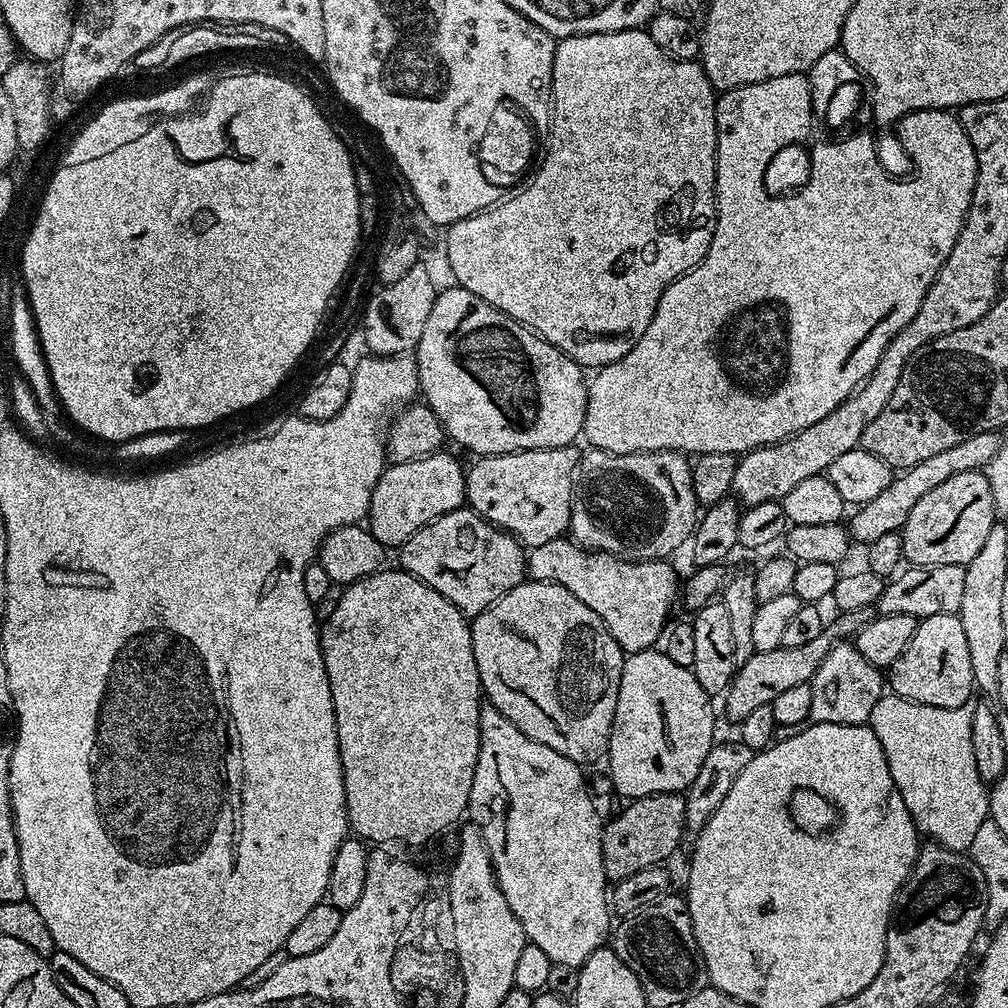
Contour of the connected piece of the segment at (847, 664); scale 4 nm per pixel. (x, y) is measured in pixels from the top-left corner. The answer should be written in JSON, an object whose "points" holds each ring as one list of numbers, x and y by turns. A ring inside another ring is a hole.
{"points":[[853,643,834,644,818,666,812,679,809,719,816,724,858,725,865,724,874,706,884,695,886,682,881,669,866,661]]}

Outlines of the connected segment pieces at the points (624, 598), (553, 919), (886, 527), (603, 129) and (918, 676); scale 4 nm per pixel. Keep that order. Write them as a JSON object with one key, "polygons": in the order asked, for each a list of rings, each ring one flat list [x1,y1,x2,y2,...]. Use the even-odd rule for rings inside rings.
{"polygons":[[[561,538,531,549,526,556,526,572,531,579,566,586,574,598,586,602,602,618,622,651,631,654,657,647,669,623,668,615,675,604,677,607,678,580,676,584,676,572,668,563,667,559,623,560,608,552,584,548,571,538]],[[491,706,481,707,480,710,480,749,478,750,478,766,474,766,474,786,470,786,470,798,468,799,467,819,478,826,482,838,488,847,488,853,492,859,492,870,496,874,496,881,506,894,506,902,510,902,510,910,514,910,514,918,522,922,524,939,529,944,538,946,552,960,553,964,570,966,579,969,594,954,594,950,605,947,610,936,610,924,608,928,608,916,610,917,610,881,603,868,602,836,604,824,600,820,600,812,588,793,588,784,584,781,585,769,576,764,566,754,558,754,558,750,550,750,550,746,542,746,542,742,534,742,534,738,526,738,506,714,502,714,497,708]],[[999,431,974,434,962,442,958,442,958,446,950,446,947,450,941,450,939,454,926,458,926,462,916,464,913,468,903,469,892,479,890,486,886,486,886,490,882,490,882,494,878,494,878,498,870,498,870,502,859,505,853,511,856,513,852,516,852,524,850,523,851,539,855,543,857,540,861,546,867,546,878,542,878,538,882,538,882,534,900,532,906,518,910,518,910,510,914,510,914,505,925,494,930,494,930,490,934,490,934,486,942,486,942,482,946,482,946,478,954,478,954,474,984,470,997,454,1001,446,1001,439]],[[634,28,630,30,618,30,617,32,591,32,590,34,578,34,577,36,563,37,557,43,554,50,554,66,552,67,552,115,550,117,550,135,546,141,544,155,540,162,540,167,532,173,530,179,519,190,513,191,511,195,493,204,490,208,485,208,483,212,475,212,473,216,467,216,465,220,451,225,447,229,448,232,448,268,452,271,452,276,459,287,470,290,470,294,474,294,478,298,482,298,482,302,486,302,490,306,494,306,498,310,502,310,502,314,506,314,510,318,514,318,519,324,529,328,531,332,543,338,546,342,550,342,558,350,562,350,568,355,574,363,583,366,588,370,599,370,608,364,618,362,618,358,625,351,626,344,619,340,619,336,624,336,628,332,629,345,636,344,638,338,642,338,642,334,646,334,646,326,650,326,650,318,654,318,654,310,658,306,658,302,662,298,664,289,679,278,684,276,694,266,698,266,698,262,702,262,702,258,706,254,706,250,710,250,710,242,714,234,714,226,716,225,716,101,718,99,717,89,706,78,704,67,696,60,675,60,670,58,654,43,654,38,650,38,650,34,644,28]],[[939,612,919,621,910,642,906,642,906,650,887,669,886,680,895,695,910,702,939,708,965,707,974,693,974,683,970,649,959,615]]]}

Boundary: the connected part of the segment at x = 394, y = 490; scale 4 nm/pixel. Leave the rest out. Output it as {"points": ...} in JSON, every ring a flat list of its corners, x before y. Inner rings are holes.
{"points":[[441,450,430,454,426,458,418,458,414,462,402,462,385,467,383,474,378,478,378,486,374,486,372,501,368,507,366,517,366,527,368,531,378,538,378,542,383,544,385,549,396,550,401,544,406,543,422,526,432,524,440,516,445,516,447,512,452,512,456,508,465,507,464,491,466,490,465,465,460,465,448,450]]}

